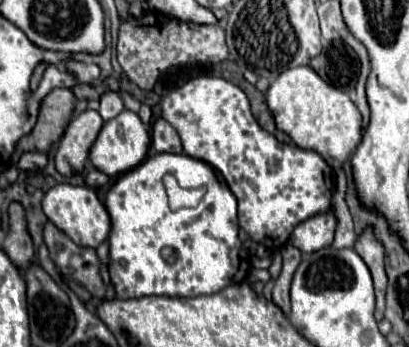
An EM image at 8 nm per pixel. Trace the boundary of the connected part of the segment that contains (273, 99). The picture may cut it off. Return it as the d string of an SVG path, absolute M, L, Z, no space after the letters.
M297 66L279 74L267 90L267 104L277 128L289 134L299 148L321 154L331 168L341 168L361 140L363 128L357 106L345 92L323 82L311 66Z

